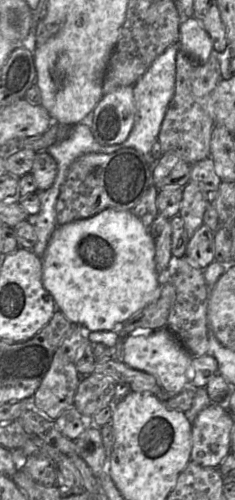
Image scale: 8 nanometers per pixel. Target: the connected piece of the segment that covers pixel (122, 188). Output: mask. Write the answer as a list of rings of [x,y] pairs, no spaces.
[[[123,148],[111,154],[84,154],[70,165],[60,188],[55,206],[56,224],[90,218],[108,208],[132,211],[152,185],[151,168],[134,148]]]

